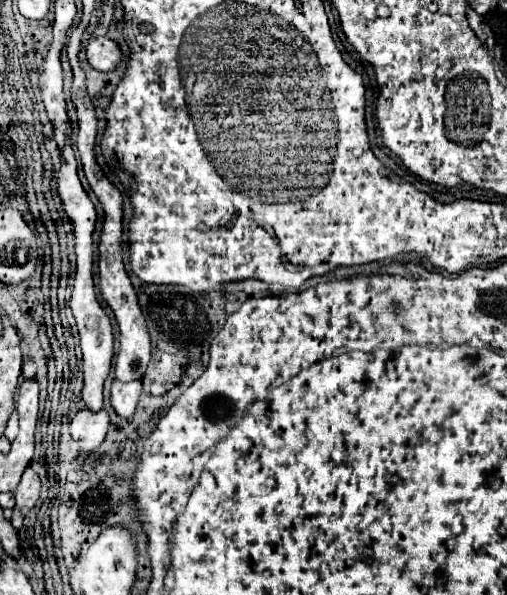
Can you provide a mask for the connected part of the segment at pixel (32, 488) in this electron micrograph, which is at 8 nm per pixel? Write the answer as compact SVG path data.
M28 467L16 487L16 507L22 511L22 515L26 515L36 505L40 497L40 487L40 475L32 467Z

